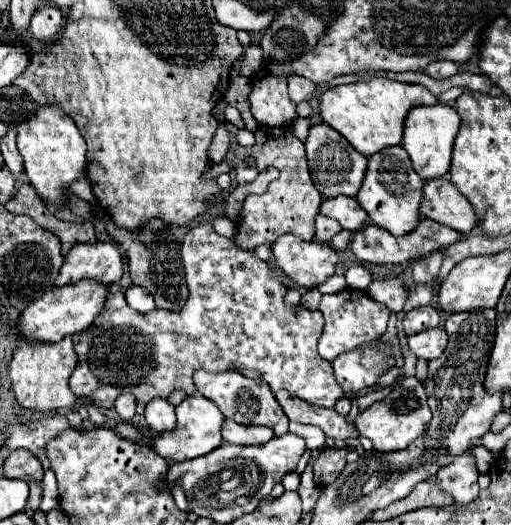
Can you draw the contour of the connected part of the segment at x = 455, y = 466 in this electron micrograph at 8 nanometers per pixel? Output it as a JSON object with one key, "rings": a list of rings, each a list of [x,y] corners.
{"rings":[[[464,453],[436,473],[436,485],[452,495],[452,505],[470,505],[478,497],[478,471],[474,457]]]}

